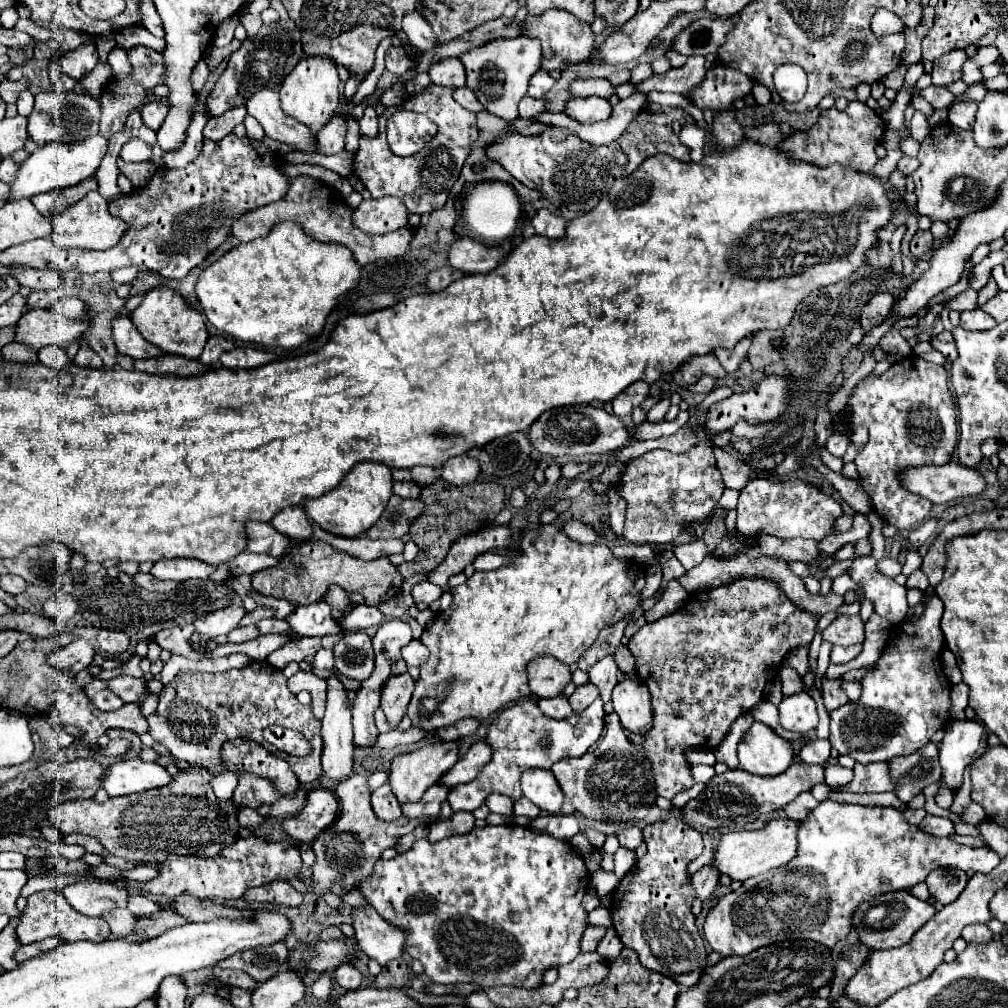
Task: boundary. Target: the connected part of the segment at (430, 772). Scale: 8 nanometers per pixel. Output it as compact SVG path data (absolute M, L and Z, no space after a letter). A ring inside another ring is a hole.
M450 741L450 743L432 743L426 745L414 753L406 753L400 755L392 761L390 767L390 787L396 795L396 799L400 803L418 803L424 795L424 791L434 785L450 767L454 767L454 763L458 761L458 743Z

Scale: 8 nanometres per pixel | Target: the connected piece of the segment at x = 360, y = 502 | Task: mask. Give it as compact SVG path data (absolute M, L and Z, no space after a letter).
M362 461L354 465L354 469L350 469L342 483L330 493L324 493L322 497L314 499L304 499L302 509L312 521L316 521L322 529L330 533L338 533L340 537L360 537L380 519L390 495L392 495L390 467L380 465L376 461Z

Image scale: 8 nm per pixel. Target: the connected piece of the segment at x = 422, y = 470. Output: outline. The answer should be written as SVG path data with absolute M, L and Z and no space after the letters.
M412 467L410 471L412 471L412 481L416 485L420 485L420 487L430 485L430 481L438 479L438 475L436 475L436 471L432 467Z

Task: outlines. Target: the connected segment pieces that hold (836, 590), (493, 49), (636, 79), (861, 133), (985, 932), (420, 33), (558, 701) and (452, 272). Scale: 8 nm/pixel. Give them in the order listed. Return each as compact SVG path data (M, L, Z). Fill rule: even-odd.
M844 573L832 581L832 592L837 595L844 595L849 590L854 590L857 595L860 595L861 589L855 584L848 573Z
M522 35L514 39L496 39L460 55L460 61L466 67L466 87L474 89L488 113L494 113L508 123L518 117L518 101L526 95L530 77L542 69L542 59L540 41Z
M650 63L648 65L636 65L634 71L632 71L632 83L640 83L640 81L652 77L652 75L654 75L654 69L652 69Z
M854 101L844 111L838 111L836 107L822 111L822 115L814 127L810 127L808 131L792 133L782 143L782 149L790 151L792 159L802 159L802 161L808 161L818 167L828 167L832 163L840 163L840 165L852 167L856 171L872 173L872 169L878 161L874 149L882 141L884 129L886 129L886 123L882 117L878 117L876 111L872 111L866 103Z
M968 925L962 931L962 939L966 939L968 943L986 943L992 941L992 931L988 929L988 925Z
M408 13L408 15L404 17L404 21L402 21L402 31L408 35L408 39L410 39L416 47L420 47L420 49L424 49L424 51L434 49L434 47L440 45L438 37L436 37L434 31L430 29L428 21L422 19L420 13Z
M558 695L550 701L538 701L538 707L542 709L542 713L546 713L546 717L552 717L552 719L568 719L572 715L570 703L564 695Z
M442 267L442 269L436 269L436 271L432 271L428 275L428 287L430 287L430 291L442 291L450 283L454 283L454 281L458 281L462 277L464 277L462 271L454 269L454 267Z

